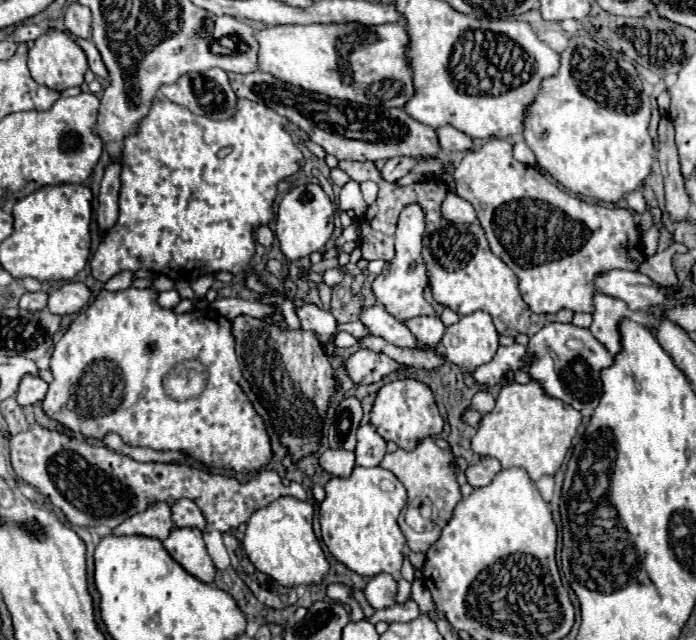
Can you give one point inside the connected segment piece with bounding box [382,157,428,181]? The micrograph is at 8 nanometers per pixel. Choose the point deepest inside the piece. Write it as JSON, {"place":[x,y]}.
{"place":[396,168]}

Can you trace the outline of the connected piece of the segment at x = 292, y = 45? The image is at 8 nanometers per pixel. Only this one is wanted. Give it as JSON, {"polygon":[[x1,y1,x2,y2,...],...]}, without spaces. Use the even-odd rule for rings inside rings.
{"polygon":[[358,23,346,25,276,25,266,27,256,33,260,41,260,71,272,73,276,79,302,87,306,91,324,93,334,99,348,99,372,107,404,107,408,99,414,97,414,79,412,67,408,61,408,47,410,35,404,25,400,23,386,23,376,27,364,27]]}

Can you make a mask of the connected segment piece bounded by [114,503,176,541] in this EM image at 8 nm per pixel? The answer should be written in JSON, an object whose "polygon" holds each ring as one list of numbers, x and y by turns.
{"polygon":[[154,503,144,511,144,515,134,515,132,519,126,519,120,527,114,529,114,535,146,535,154,539,168,539,168,535,174,529,172,521,172,509,166,503]]}

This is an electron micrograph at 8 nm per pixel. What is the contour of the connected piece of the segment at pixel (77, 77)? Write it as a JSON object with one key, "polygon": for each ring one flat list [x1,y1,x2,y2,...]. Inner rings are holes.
{"polygon":[[48,31,48,33,42,33,34,41,34,47,28,51,28,69,36,83,56,91,64,91,68,87,76,87,84,83,84,73,88,71,88,59,82,47,68,33]]}

